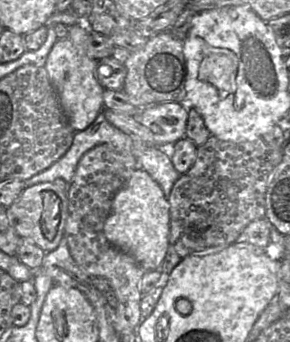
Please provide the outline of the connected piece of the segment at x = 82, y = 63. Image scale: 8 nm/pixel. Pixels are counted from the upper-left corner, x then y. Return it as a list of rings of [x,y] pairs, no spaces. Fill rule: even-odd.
[[[78,24],[68,26],[68,34],[58,39],[50,50],[44,65],[57,94],[59,104],[75,131],[82,131],[91,125],[104,109],[104,88],[96,79],[96,62],[86,54],[88,32]]]

